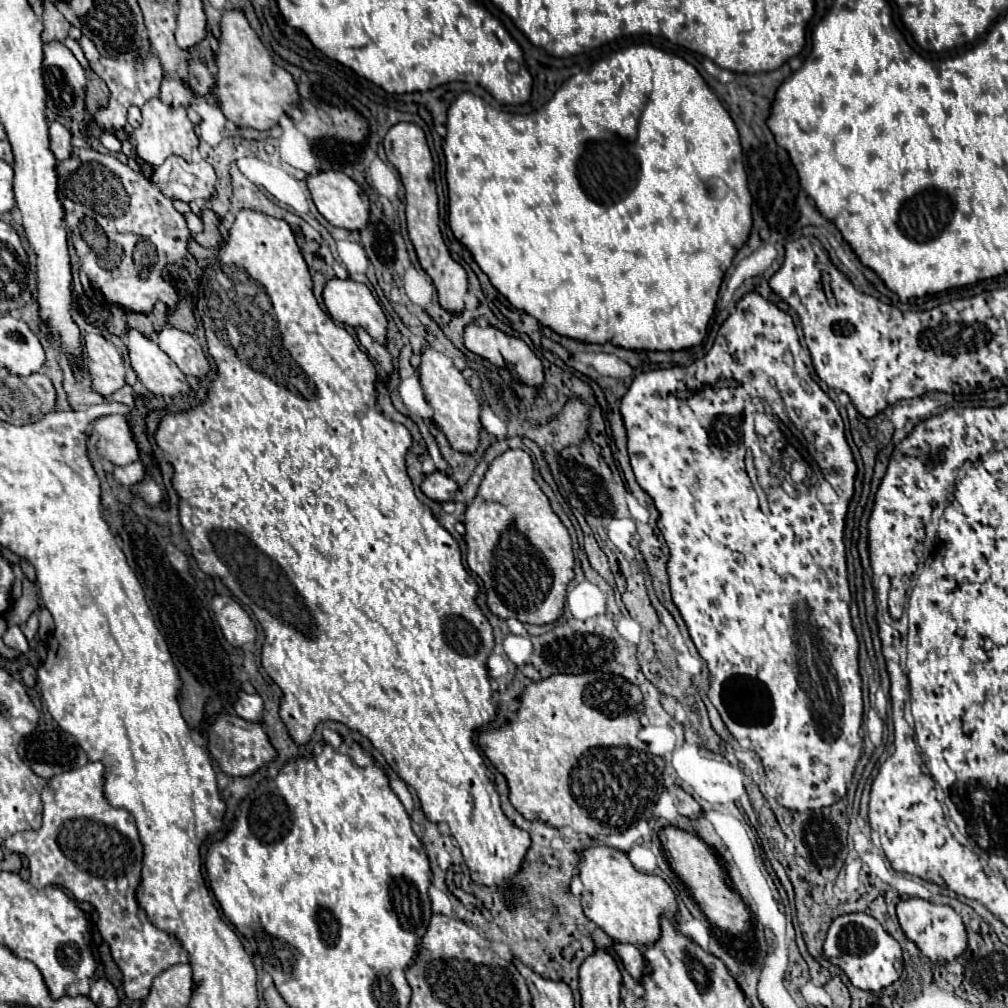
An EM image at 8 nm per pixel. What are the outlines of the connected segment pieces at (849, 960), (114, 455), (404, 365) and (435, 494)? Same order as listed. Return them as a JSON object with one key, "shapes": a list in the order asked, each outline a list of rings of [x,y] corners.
{"shapes":[[[[849,913],[833,919],[825,937],[823,955],[829,963],[845,971],[851,985],[865,991],[881,991],[883,987],[895,983],[903,971],[899,943],[867,913]]],[[[107,415],[93,421],[93,437],[97,435],[95,449],[101,459],[113,465],[129,465],[139,459],[137,445],[131,437],[127,419],[123,415]]],[[[405,347],[399,355],[399,379],[407,379],[409,375],[415,373],[415,369],[409,363],[409,357],[411,357],[411,351],[409,351],[409,347]]],[[[435,471],[435,473],[431,473],[431,475],[427,475],[427,477],[423,479],[421,491],[423,491],[429,499],[443,503],[443,501],[451,501],[459,489],[457,489],[457,485],[455,485],[455,481],[453,481],[451,477],[447,477],[447,475]]]]}

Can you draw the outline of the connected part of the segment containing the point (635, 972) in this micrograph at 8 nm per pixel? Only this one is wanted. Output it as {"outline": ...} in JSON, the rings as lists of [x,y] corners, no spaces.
{"outline":[[[613,943],[613,951],[615,955],[621,959],[623,967],[627,969],[627,973],[633,977],[633,979],[641,979],[649,969],[647,969],[647,963],[641,955],[641,951],[631,945],[631,943]]]}

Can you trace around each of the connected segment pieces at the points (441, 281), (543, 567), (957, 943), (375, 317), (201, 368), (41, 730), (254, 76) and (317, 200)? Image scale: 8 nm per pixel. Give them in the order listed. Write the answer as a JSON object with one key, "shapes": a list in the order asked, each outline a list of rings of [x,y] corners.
{"shapes":[[[[397,123],[389,129],[389,133],[383,139],[385,155],[399,171],[401,183],[405,187],[405,217],[407,217],[407,231],[409,239],[415,247],[417,259],[423,267],[423,271],[433,279],[433,285],[437,289],[437,299],[441,309],[453,315],[461,315],[465,309],[465,293],[467,293],[467,273],[465,269],[455,263],[449,255],[449,249],[443,243],[441,231],[439,231],[439,211],[437,211],[437,191],[433,183],[433,159],[427,147],[425,133],[413,125],[413,123]]],[[[509,449],[495,457],[485,471],[475,499],[463,513],[465,543],[467,543],[467,565],[479,575],[485,587],[485,601],[491,613],[501,619],[515,617],[521,623],[545,625],[553,623],[563,613],[565,589],[573,579],[573,551],[571,537],[559,517],[553,513],[549,499],[543,495],[533,479],[533,461],[521,449]]],[[[907,899],[897,905],[899,925],[905,935],[917,943],[917,947],[935,963],[947,963],[959,957],[967,947],[967,933],[961,923],[961,917],[947,905],[935,905],[925,899]]],[[[333,277],[323,287],[323,301],[333,319],[351,327],[363,327],[375,341],[385,343],[387,319],[367,285]]],[[[165,325],[155,333],[155,341],[185,375],[201,377],[209,371],[203,349],[191,333],[185,333],[173,325]]],[[[41,723],[19,743],[17,751],[25,765],[43,779],[51,779],[53,775],[87,763],[87,757],[77,741],[57,723]]],[[[237,9],[225,11],[221,17],[221,37],[219,49],[215,51],[215,63],[217,63],[217,75],[213,89],[207,95],[193,95],[189,87],[185,87],[179,79],[165,77],[161,81],[161,101],[169,103],[173,107],[187,107],[195,101],[207,101],[209,105],[215,105],[221,109],[221,113],[233,121],[239,127],[253,127],[257,131],[267,131],[269,127],[277,125],[279,117],[283,113],[289,113],[297,105],[297,85],[293,77],[279,69],[263,43],[259,41],[257,33],[249,27],[245,15]]],[[[319,171],[315,175],[309,175],[305,179],[307,189],[313,197],[313,203],[317,211],[335,227],[343,227],[347,231],[359,231],[365,227],[369,219],[369,197],[363,193],[363,189],[345,173],[341,171]]]]}

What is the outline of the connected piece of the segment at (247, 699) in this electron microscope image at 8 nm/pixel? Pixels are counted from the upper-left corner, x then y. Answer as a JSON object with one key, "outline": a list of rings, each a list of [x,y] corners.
{"outline":[[[237,693],[237,701],[233,703],[235,713],[247,721],[259,721],[261,719],[261,711],[263,711],[263,699],[255,693]]]}

